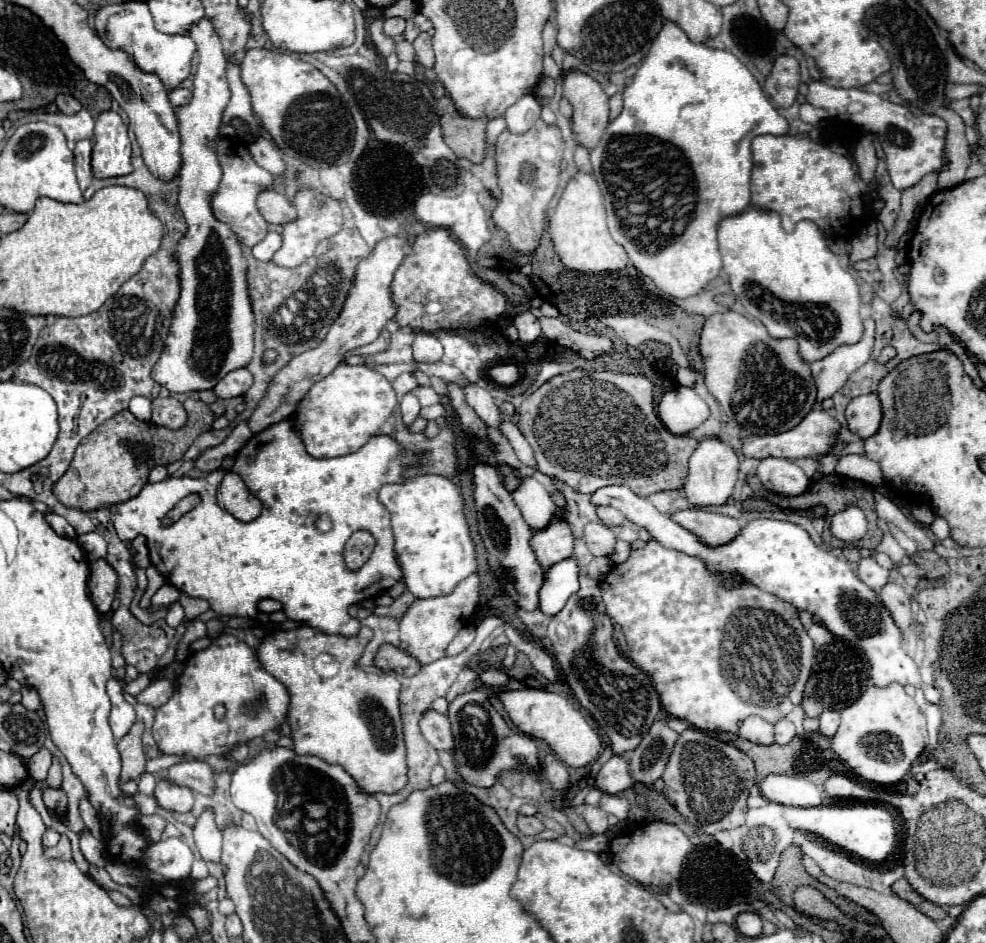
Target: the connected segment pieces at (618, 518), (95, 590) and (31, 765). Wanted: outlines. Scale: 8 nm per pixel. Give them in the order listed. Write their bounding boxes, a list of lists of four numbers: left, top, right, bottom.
[[596,505,624,527],[88,559,118,615],[28,747,52,781]]

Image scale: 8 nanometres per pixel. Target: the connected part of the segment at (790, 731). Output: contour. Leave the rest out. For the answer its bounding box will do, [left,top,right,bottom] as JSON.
[774,719,796,745]

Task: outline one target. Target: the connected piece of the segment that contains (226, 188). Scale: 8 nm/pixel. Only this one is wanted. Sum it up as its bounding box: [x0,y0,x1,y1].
[212,137,272,247]

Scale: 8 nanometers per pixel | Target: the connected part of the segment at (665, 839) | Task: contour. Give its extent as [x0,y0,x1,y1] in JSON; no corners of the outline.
[610,820,693,885]

